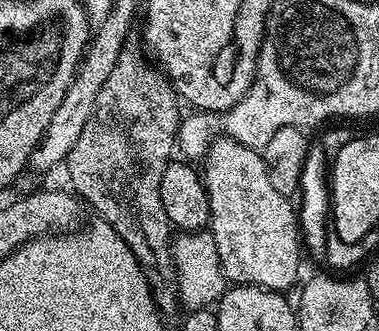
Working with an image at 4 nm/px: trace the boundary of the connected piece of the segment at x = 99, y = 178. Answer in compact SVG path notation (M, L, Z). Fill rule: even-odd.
M125 47L120 51L116 66L101 87L100 94L97 95L92 117L85 123L84 130L81 131L81 135L66 157L65 168L67 167L67 177L71 180L70 188L84 202L87 200L99 212L98 216L106 221L109 227L113 227L113 231L117 231L121 239L125 239L135 258L149 274L151 286L158 295L159 307L167 311L172 305L178 306L181 299L178 295L178 284L173 278L171 250L173 229L165 215L165 207L161 207L161 175L165 171L167 162L172 160L173 150L177 145L181 98L171 85L171 78L163 72L162 68L148 61L131 47Z

